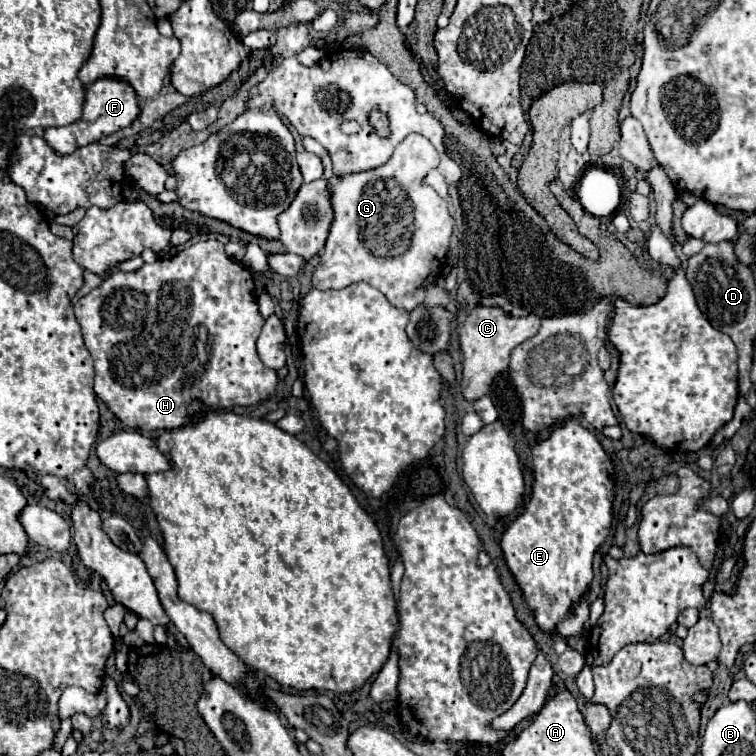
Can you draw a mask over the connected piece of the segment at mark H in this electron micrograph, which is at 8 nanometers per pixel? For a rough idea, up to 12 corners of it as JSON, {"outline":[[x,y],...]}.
{"outline":[[216,238],[74,304],[94,392],[142,432],[256,406],[252,274]]}

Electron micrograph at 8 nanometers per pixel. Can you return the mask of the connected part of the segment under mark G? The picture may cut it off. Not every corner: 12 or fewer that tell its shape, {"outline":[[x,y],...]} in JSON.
{"outline":[[410,134],[332,184],[314,288],[424,302],[446,260],[440,156]]}

